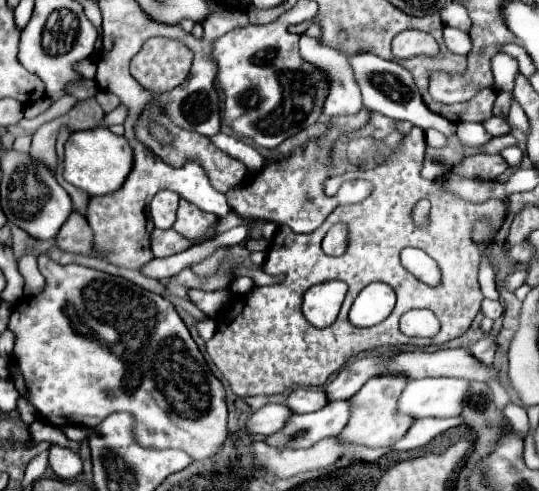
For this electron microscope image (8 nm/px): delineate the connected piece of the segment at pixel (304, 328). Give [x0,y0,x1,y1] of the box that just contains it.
[207,127,507,398]

